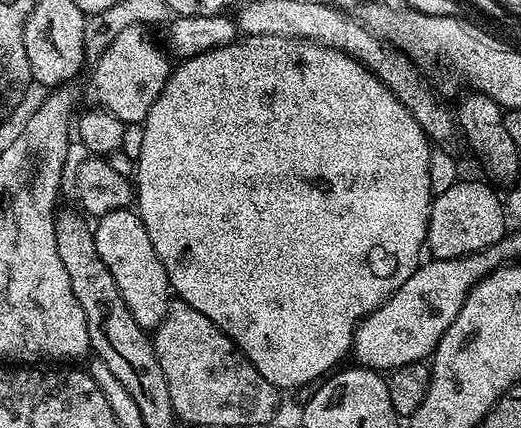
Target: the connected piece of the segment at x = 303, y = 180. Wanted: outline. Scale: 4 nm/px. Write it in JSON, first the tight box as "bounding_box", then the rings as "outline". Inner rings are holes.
{"bounding_box":[136,35,432,389],"outline":[[[247,35],[235,39],[233,43],[227,43],[224,47],[213,47],[211,51],[193,55],[191,59],[181,60],[171,70],[170,79],[164,85],[160,97],[156,97],[146,118],[143,133],[144,143],[136,160],[136,166],[138,166],[136,210],[138,216],[144,221],[144,229],[148,229],[148,237],[152,237],[152,249],[156,249],[156,257],[160,257],[160,261],[168,273],[171,292],[188,305],[192,305],[192,309],[204,313],[204,317],[208,317],[208,321],[212,321],[212,325],[219,327],[246,354],[248,361],[260,373],[260,377],[264,377],[264,381],[268,381],[273,387],[285,389],[285,387],[307,386],[306,388],[309,388],[311,385],[317,384],[323,377],[329,376],[343,362],[341,359],[345,355],[347,358],[351,354],[354,346],[354,331],[358,324],[367,315],[372,314],[376,308],[390,300],[392,293],[396,293],[396,289],[400,289],[400,285],[404,285],[404,281],[408,281],[408,277],[412,277],[412,273],[420,265],[420,260],[423,258],[423,256],[421,257],[422,251],[424,255],[426,247],[426,230],[430,220],[432,202],[430,178],[428,177],[428,161],[432,150],[431,140],[426,138],[424,129],[420,129],[416,117],[412,117],[412,113],[408,113],[404,104],[365,65],[356,61],[352,56],[338,51],[335,47],[311,43],[309,39],[285,39],[275,35]]]}

